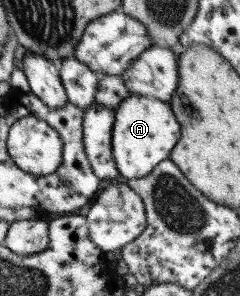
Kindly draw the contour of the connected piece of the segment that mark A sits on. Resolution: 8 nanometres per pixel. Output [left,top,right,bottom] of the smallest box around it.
[111,94,179,179]

